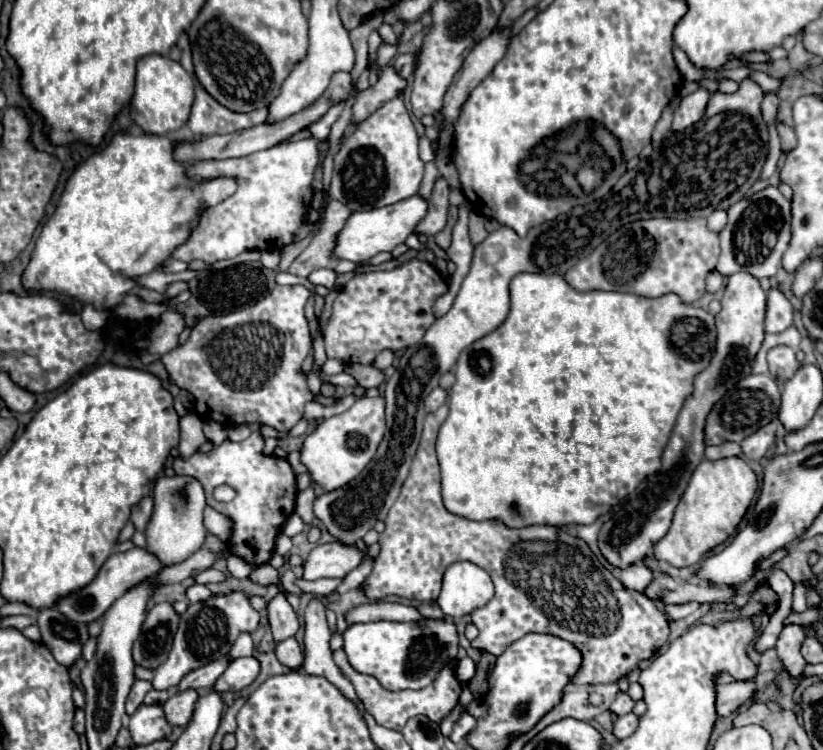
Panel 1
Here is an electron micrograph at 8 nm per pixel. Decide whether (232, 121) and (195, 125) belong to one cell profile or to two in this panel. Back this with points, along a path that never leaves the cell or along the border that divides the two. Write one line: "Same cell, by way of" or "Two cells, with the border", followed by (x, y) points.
Same cell, by way of (218, 113)

